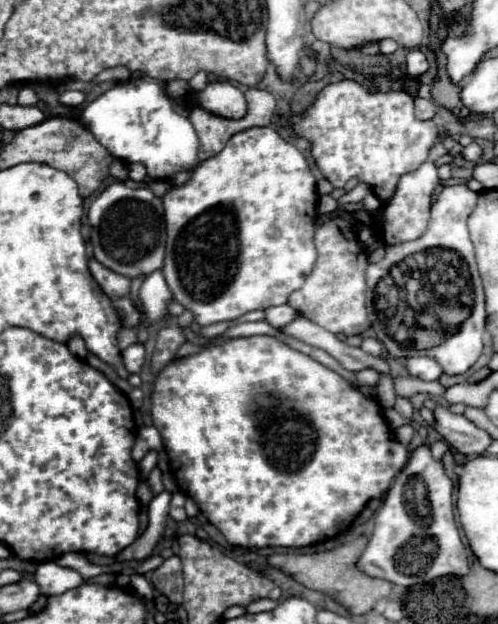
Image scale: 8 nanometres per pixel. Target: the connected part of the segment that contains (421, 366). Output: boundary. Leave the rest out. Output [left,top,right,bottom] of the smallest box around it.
[406,358,444,380]

